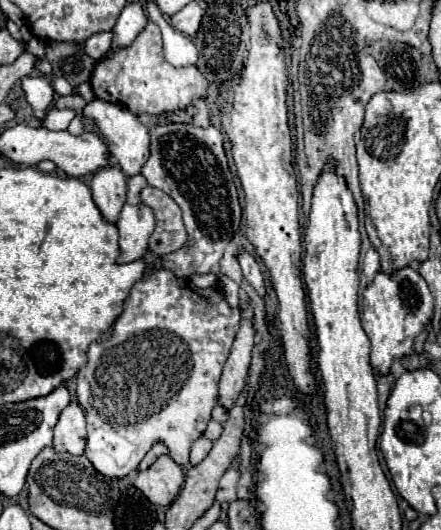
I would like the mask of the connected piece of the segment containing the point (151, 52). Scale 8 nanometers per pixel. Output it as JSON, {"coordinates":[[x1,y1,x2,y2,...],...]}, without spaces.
{"coordinates":[[149,21,135,39,131,49,115,53,115,57,105,57,95,65,91,75,91,89,97,99,125,107,133,115,163,115,179,109,187,109,197,99,207,99,209,81,197,67,173,67,163,57,161,31,157,23]]}

